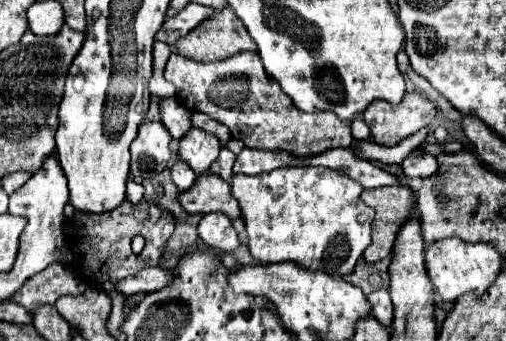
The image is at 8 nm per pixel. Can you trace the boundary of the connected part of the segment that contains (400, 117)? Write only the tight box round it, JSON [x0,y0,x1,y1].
[364,93,436,145]

